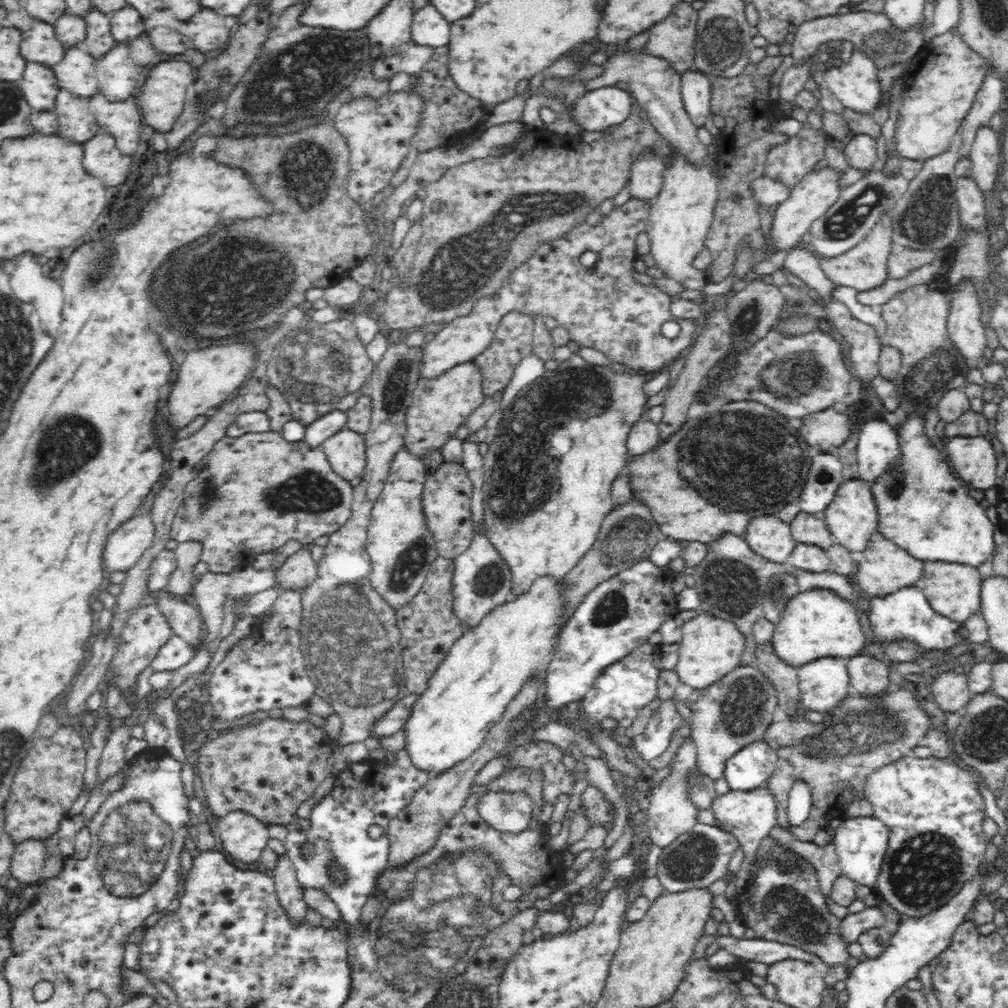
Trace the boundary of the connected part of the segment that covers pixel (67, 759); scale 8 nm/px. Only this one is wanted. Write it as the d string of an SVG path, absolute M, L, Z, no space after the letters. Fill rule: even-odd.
M77 726L60 727L50 738L33 740L26 758L22 759L6 802L6 824L4 832L14 837L14 843L29 838L46 839L56 834L60 821L69 816L71 805L83 788L86 770L83 738ZM80 760L82 762L74 762Z

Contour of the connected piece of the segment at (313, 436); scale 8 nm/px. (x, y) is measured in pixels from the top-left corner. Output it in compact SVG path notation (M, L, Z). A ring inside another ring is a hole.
M338 409L331 410L313 420L308 426L305 426L305 434L301 442L308 449L313 450L318 448L331 434L346 427L346 421L347 416L345 411Z

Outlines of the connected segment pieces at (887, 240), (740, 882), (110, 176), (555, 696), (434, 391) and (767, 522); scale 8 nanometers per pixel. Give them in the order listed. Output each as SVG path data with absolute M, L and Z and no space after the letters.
M884 214L880 220L871 228L869 235L863 238L854 248L847 250L840 256L820 259L820 265L830 280L838 286L849 286L856 288L859 292L872 290L886 282L889 278L888 258L892 252L892 242L895 228L891 222L891 215Z
M768 786L749 790L748 792L742 792L738 790L728 791L722 794L712 802L710 808L714 812L714 818L716 818L716 825L722 830L730 832L737 838L738 844L744 852L744 861L741 864L741 869L736 875L736 890L739 894L743 894L745 888L748 886L752 878L752 872L750 872L750 864L753 860L753 854L758 848L760 841L764 838L768 838L770 830L778 824L778 803L774 798L774 793L768 789Z
M99 132L84 144L84 168L92 176L98 176L106 186L116 186L128 178L131 155L122 154L115 138Z
M645 559L603 580L585 594L568 618L546 672L543 681L546 706L565 709L566 704L579 702L607 666L628 656L654 632L659 632L669 617L678 614L672 581L667 568Z
M464 361L449 368L434 378L421 377L418 388L414 390L414 400L406 411L405 444L408 450L421 460L430 452L440 451L442 446L454 438L456 430L464 424L486 398L482 389L484 375L478 364Z
M776 515L754 516L743 538L752 550L774 563L787 563L797 545L792 537L789 524L779 520Z

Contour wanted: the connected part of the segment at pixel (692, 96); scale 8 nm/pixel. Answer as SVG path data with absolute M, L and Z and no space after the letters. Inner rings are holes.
M686 70L682 76L682 100L696 128L703 126L711 112L713 80L700 70Z

